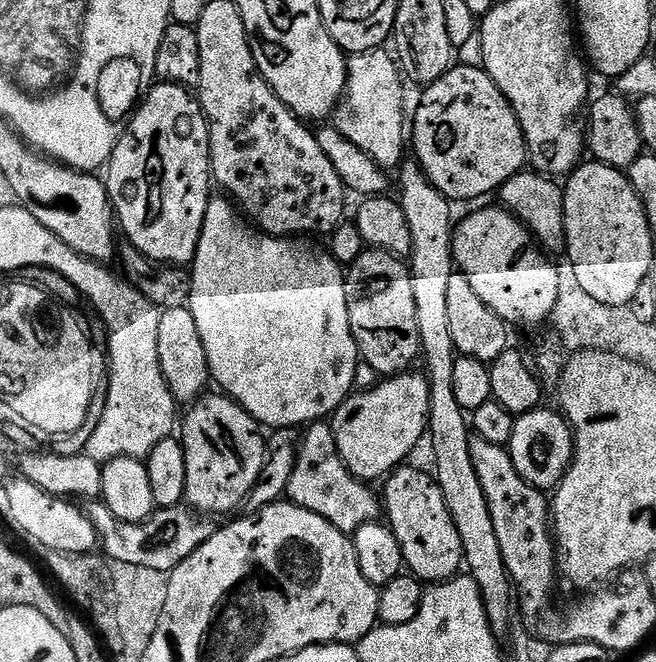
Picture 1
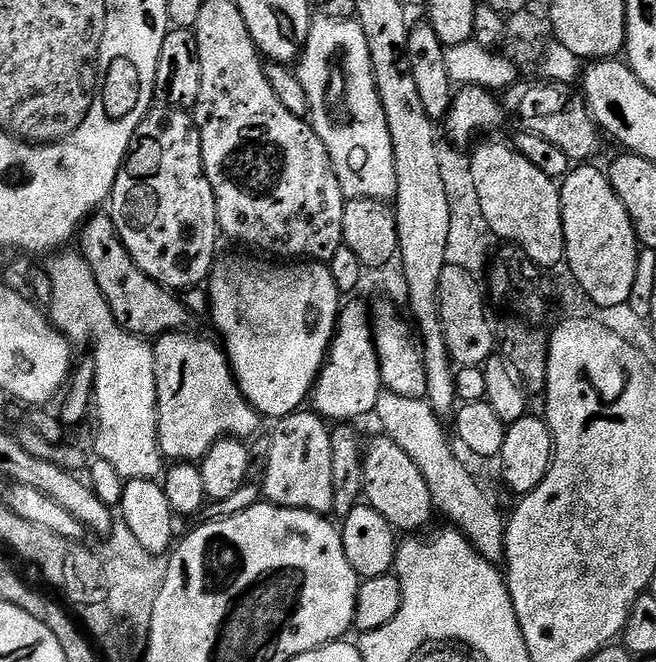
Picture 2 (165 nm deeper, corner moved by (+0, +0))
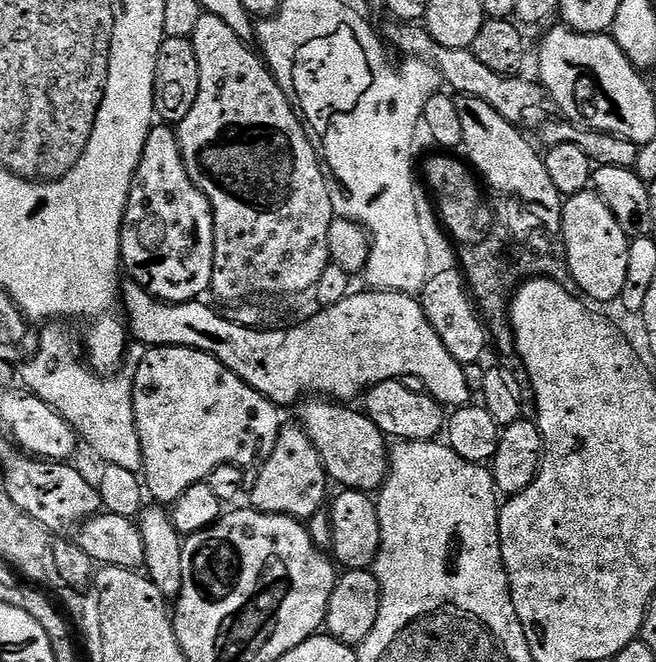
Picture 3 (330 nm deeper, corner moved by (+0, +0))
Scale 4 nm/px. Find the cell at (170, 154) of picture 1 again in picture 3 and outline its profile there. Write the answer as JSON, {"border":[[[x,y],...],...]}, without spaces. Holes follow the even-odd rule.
{"border":[[[168,126],[152,127],[132,179],[122,222],[120,259],[127,275],[150,295],[167,303],[186,304],[190,300],[200,300],[203,292],[207,293],[212,287],[215,249],[212,207],[202,190],[190,182],[190,174],[186,174],[179,135]]]}

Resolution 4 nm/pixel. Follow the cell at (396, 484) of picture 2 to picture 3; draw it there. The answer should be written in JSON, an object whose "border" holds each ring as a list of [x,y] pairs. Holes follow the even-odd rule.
{"border":[[[312,398],[303,405],[304,420],[302,427],[310,434],[318,454],[322,458],[324,468],[328,471],[329,481],[336,480],[344,490],[355,490],[358,492],[367,492],[369,494],[379,493],[383,486],[385,478],[388,476],[390,467],[390,444],[383,432],[374,426],[374,422],[369,416],[364,415],[363,411],[356,412],[344,402],[333,402],[327,398]]]}

